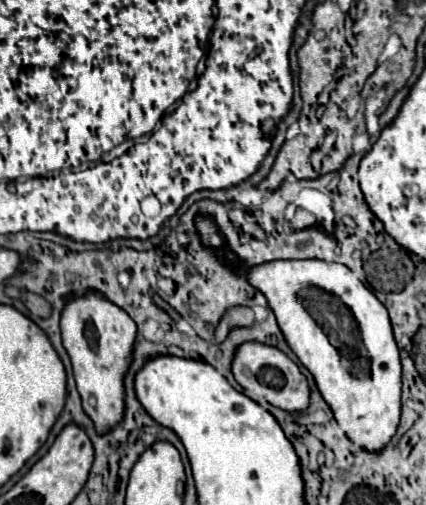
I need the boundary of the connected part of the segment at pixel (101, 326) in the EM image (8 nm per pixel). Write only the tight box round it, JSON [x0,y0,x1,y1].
[60,293,136,433]

